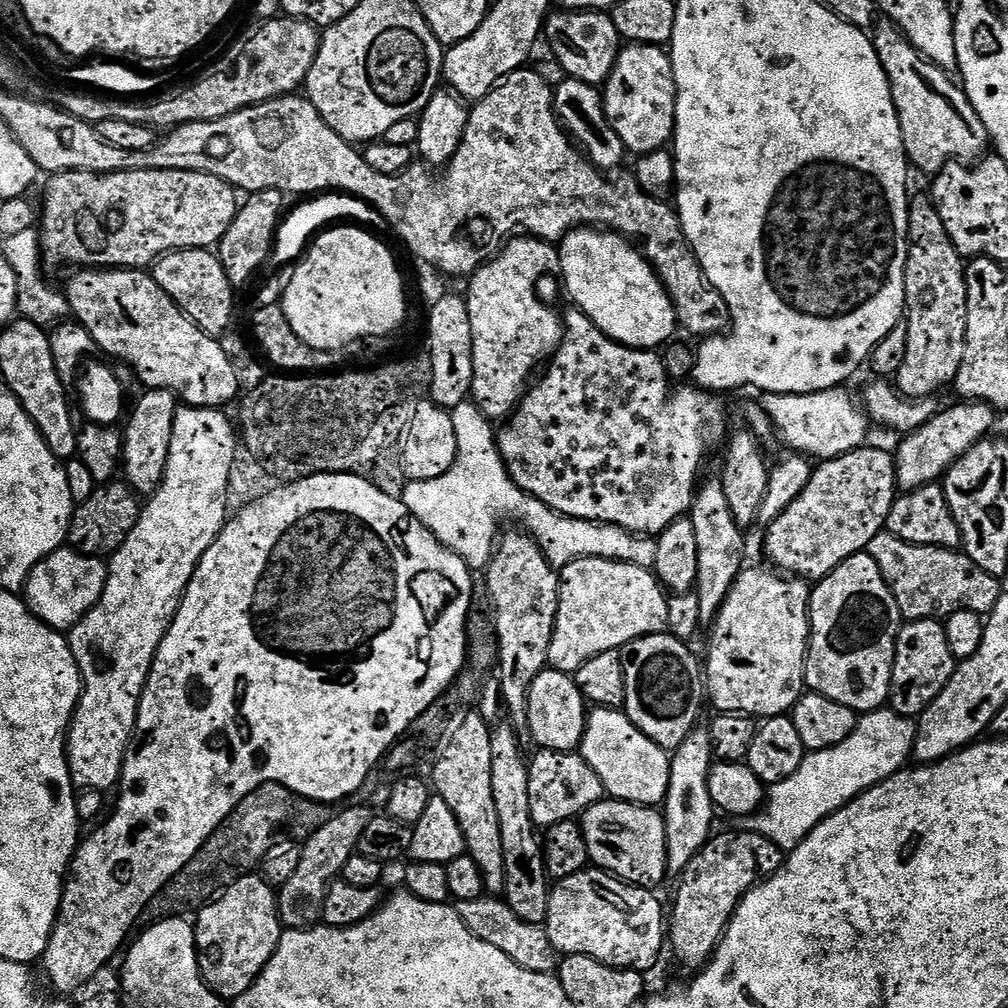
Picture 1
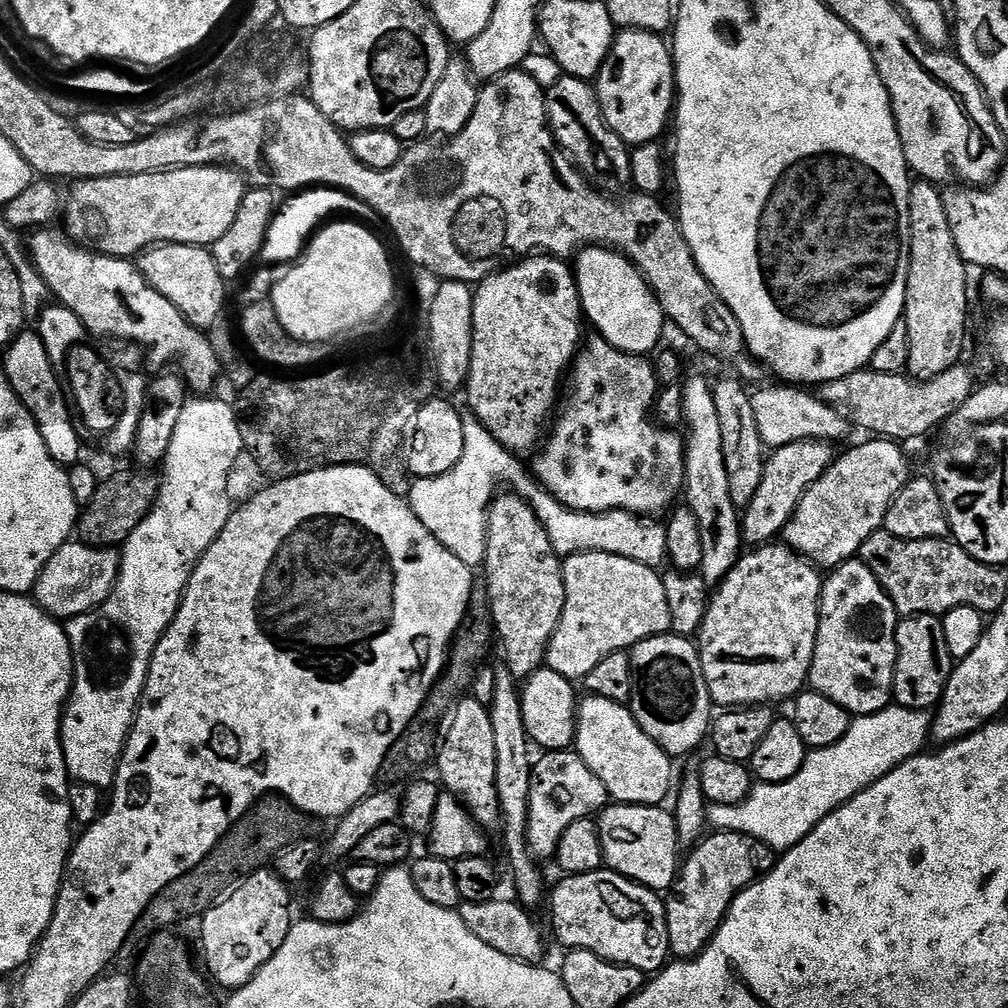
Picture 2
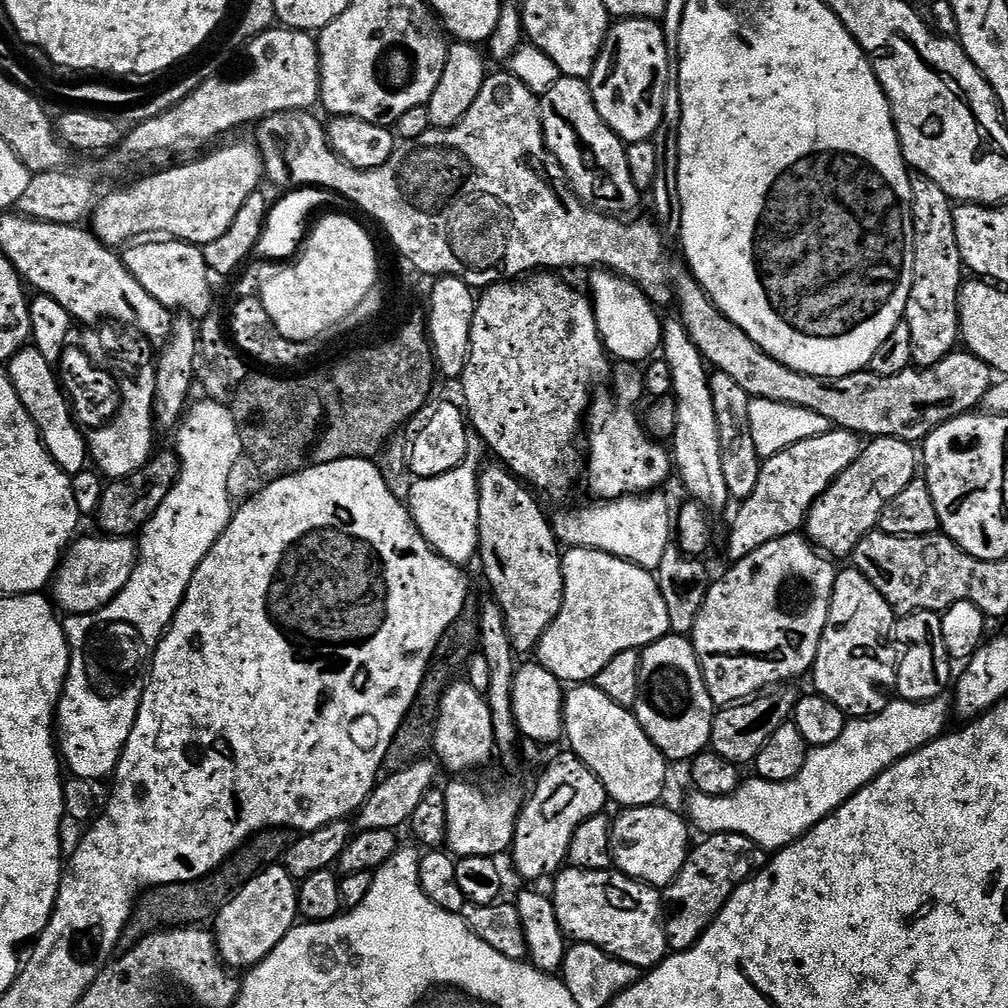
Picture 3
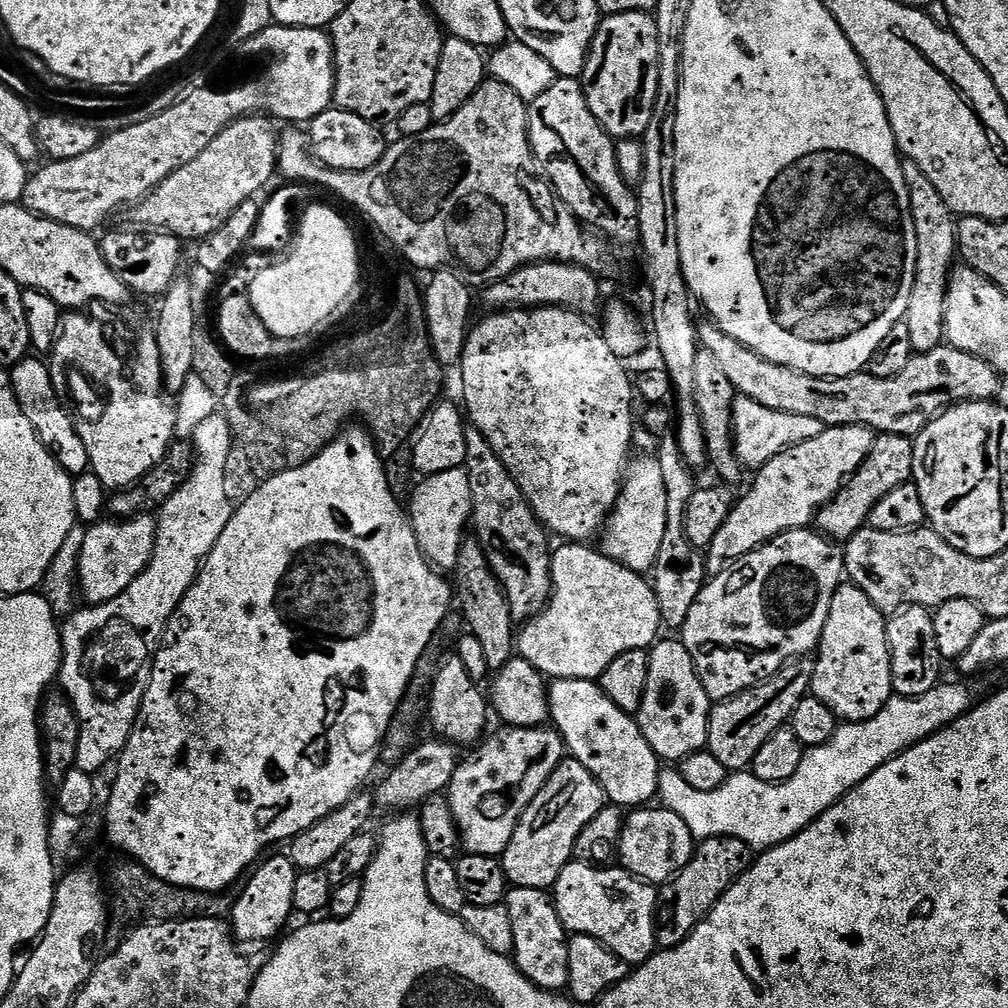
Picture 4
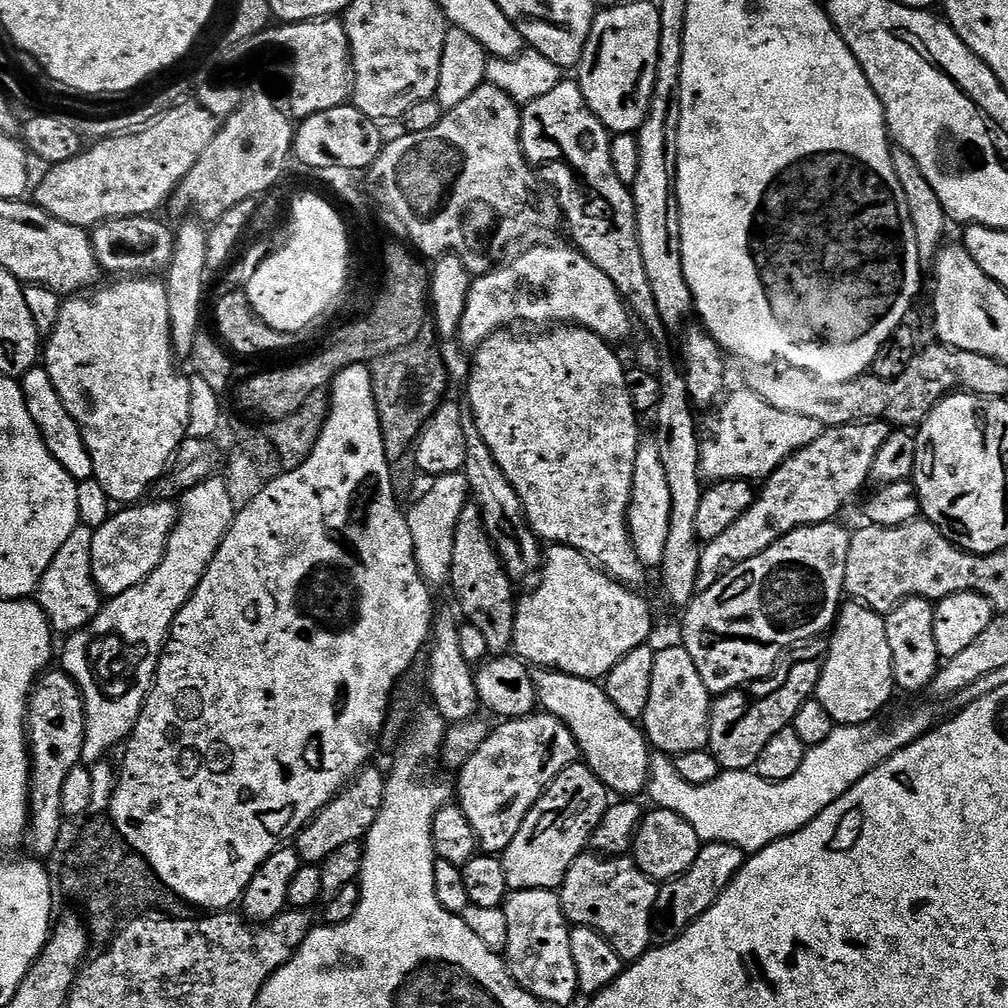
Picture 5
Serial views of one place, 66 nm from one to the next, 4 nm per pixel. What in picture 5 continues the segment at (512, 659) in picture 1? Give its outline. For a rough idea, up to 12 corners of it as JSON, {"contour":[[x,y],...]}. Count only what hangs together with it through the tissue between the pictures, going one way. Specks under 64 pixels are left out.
{"contour":[[461,411],[462,471],[513,581],[535,577],[542,544],[522,498]]}

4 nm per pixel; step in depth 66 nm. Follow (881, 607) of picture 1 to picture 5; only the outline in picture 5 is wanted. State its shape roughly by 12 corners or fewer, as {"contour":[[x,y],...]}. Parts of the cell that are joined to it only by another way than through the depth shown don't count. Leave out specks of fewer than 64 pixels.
{"contour":[[841,603],[814,699],[867,725],[896,679],[884,616]]}

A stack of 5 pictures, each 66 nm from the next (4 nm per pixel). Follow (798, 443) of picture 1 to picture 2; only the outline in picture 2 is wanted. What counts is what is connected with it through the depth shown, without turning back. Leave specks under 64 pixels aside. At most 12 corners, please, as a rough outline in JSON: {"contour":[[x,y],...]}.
{"contour":[[792,386],[751,393],[772,450],[837,442],[850,425],[817,395]]}

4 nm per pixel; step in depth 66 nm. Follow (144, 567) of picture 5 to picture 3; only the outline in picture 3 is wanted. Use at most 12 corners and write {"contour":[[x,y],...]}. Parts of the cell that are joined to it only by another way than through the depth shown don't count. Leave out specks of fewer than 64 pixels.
{"contour":[[82,536],[50,584],[61,613],[97,612],[126,586],[127,536]]}

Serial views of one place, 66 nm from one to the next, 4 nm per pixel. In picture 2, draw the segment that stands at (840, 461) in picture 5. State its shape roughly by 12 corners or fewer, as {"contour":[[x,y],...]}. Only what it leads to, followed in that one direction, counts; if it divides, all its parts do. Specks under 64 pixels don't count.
{"contour":[[803,440],[767,457],[742,512],[745,545],[783,533],[832,465],[831,443]]}

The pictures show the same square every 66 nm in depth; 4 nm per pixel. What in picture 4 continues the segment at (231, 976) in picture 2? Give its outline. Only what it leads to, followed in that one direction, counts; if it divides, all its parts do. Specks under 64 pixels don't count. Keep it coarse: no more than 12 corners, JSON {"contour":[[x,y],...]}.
{"contour":[[286,854],[247,877],[232,905],[237,941],[272,939],[294,916]]}

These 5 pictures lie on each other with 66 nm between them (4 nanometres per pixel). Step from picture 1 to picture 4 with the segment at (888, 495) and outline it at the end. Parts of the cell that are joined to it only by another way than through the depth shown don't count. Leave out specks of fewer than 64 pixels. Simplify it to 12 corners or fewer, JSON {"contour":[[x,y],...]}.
{"contour":[[877,435],[872,452],[816,515],[847,542],[890,490],[911,481],[913,437]]}

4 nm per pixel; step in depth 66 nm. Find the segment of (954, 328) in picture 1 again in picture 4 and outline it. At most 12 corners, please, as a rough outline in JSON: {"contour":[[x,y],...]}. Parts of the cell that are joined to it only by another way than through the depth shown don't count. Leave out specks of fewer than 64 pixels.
{"contour":[[904,160],[918,242],[903,320],[913,353],[945,343],[957,217]]}

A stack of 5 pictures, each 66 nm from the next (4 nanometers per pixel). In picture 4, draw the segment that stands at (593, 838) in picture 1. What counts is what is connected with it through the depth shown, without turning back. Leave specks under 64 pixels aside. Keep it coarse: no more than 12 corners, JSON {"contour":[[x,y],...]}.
{"contour":[[663,806],[627,813],[624,871],[663,886],[690,862],[690,826]]}

